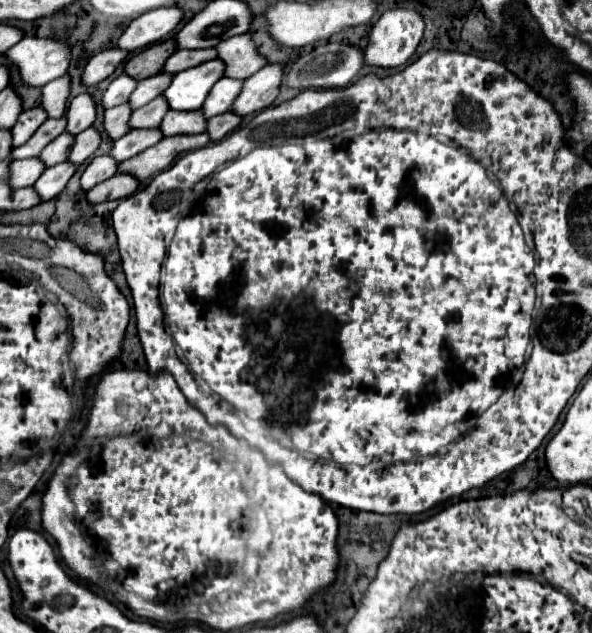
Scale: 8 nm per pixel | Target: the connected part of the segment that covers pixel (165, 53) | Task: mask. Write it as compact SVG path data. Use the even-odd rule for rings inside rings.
M164 40L158 42L154 46L148 46L146 50L130 56L130 60L124 66L124 72L130 78L136 80L144 80L148 76L154 76L162 70L164 62L168 60L168 56L172 56L176 52L176 44L172 40Z

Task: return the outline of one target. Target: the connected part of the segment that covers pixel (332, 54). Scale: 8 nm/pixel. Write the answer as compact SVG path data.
M340 42L318 44L312 52L304 54L300 60L296 60L294 64L288 66L288 70L284 74L286 78L282 80L282 84L286 84L286 88L298 88L298 90L308 90L308 88L316 88L316 90L344 88L364 68L362 66L362 56L364 56L364 52L358 46L340 44Z

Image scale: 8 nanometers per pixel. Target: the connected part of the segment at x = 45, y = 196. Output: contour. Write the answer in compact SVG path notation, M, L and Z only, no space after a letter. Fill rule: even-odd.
M60 162L52 168L46 168L38 178L38 182L34 182L34 192L38 194L40 202L56 198L64 190L66 182L74 172L76 172L76 166L70 162Z

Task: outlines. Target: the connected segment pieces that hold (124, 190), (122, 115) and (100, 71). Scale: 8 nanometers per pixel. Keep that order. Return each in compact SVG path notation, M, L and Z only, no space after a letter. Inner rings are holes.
M116 174L106 182L100 182L92 190L86 192L88 204L102 204L108 200L122 200L138 190L138 180L130 174Z
M122 104L122 106L106 110L104 112L104 134L110 140L118 140L126 132L130 132L130 126L128 126L130 114L132 114L132 110L130 110L128 104Z
M110 48L110 50L104 50L96 56L90 58L90 62L84 66L82 70L82 78L80 78L80 84L90 88L90 86L96 86L100 84L102 80L106 80L116 68L120 62L124 62L128 58L128 52L126 50L120 50L120 48Z

